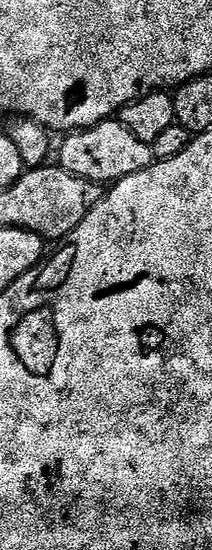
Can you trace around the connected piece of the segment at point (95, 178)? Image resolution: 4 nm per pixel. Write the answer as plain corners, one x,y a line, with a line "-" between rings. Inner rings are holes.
115,117
107,118
97,126
88,126
85,130
65,133
63,138
64,143
58,146
60,167
74,176
97,184
115,184
126,176
134,176
134,172
142,172
154,161
151,145
138,140
138,136
134,136
134,132
130,132
130,128
126,128
126,124

